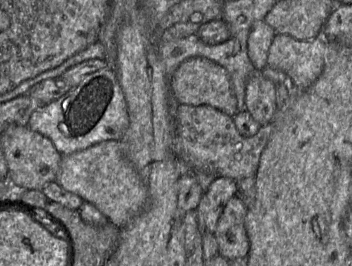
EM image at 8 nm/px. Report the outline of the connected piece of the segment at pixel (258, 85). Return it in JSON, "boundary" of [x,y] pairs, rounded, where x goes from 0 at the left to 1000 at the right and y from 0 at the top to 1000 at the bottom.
{"boundary":[[[724,263],[696,335],[696,410],[741,474],[764,466],[784,421],[784,320],[744,267]]]}

